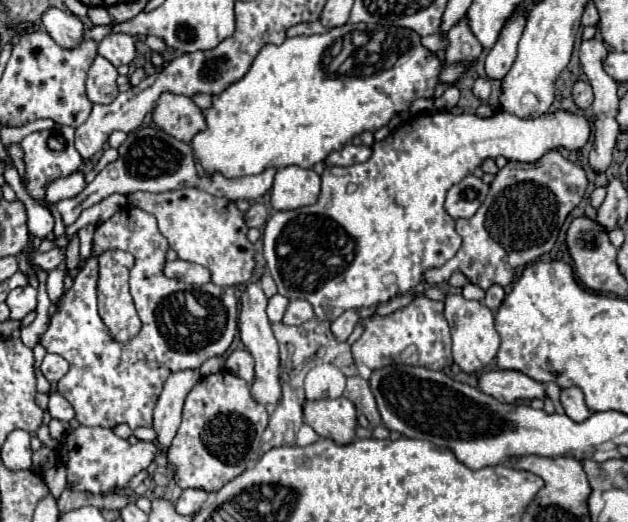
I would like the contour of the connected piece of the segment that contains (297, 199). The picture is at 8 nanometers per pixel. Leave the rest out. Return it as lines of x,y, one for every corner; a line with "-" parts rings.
287,166
275,174
271,206
275,210
297,210
299,206
311,206
317,202
319,190
321,178
315,174
315,170

